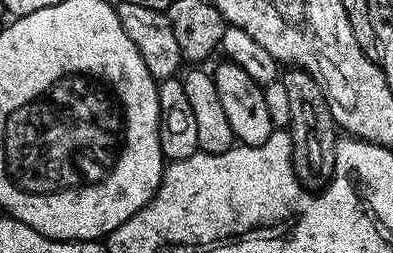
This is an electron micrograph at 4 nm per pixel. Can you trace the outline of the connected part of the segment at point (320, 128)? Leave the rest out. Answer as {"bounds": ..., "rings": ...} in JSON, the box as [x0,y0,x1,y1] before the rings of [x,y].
{"bounds":[281,67,337,190],"rings":[[[288,67],[281,76],[289,97],[291,123],[291,165],[303,187],[312,190],[324,188],[335,174],[335,145],[337,125],[329,110],[329,102],[321,86],[303,68]]]}

